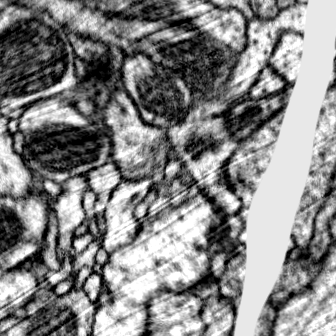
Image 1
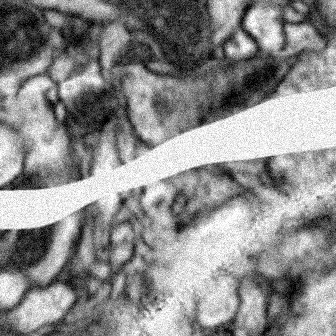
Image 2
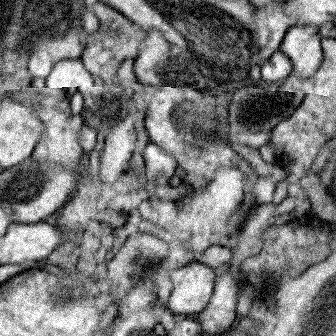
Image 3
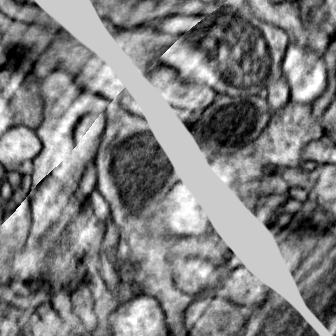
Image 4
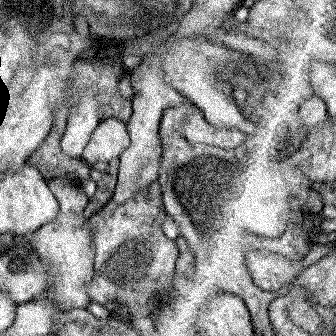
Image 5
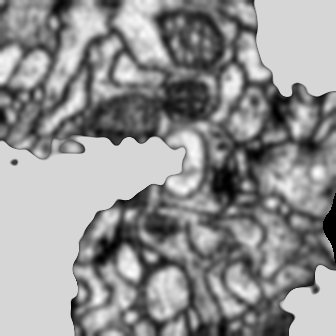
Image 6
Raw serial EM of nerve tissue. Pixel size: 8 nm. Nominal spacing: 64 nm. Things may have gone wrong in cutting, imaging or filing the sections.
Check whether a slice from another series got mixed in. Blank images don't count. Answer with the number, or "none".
none

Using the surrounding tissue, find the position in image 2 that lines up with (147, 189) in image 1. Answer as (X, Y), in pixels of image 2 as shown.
(181, 184)

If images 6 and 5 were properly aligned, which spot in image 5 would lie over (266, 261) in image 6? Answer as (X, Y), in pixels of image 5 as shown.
(327, 290)

